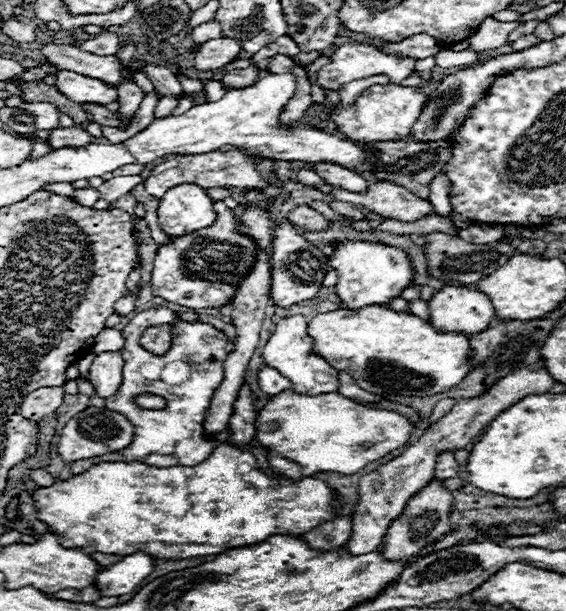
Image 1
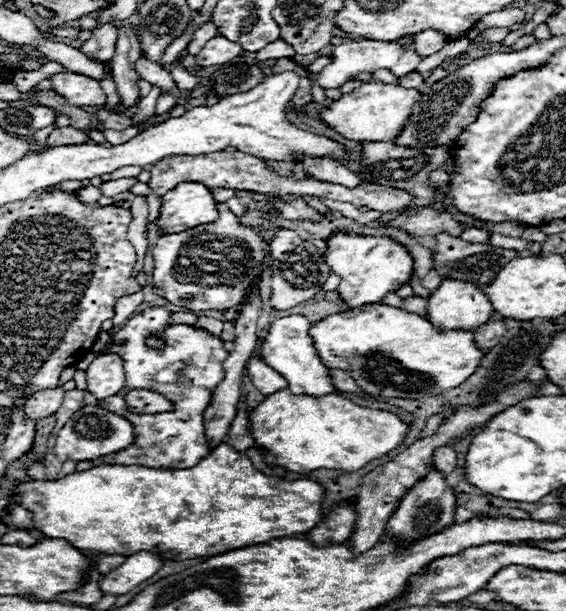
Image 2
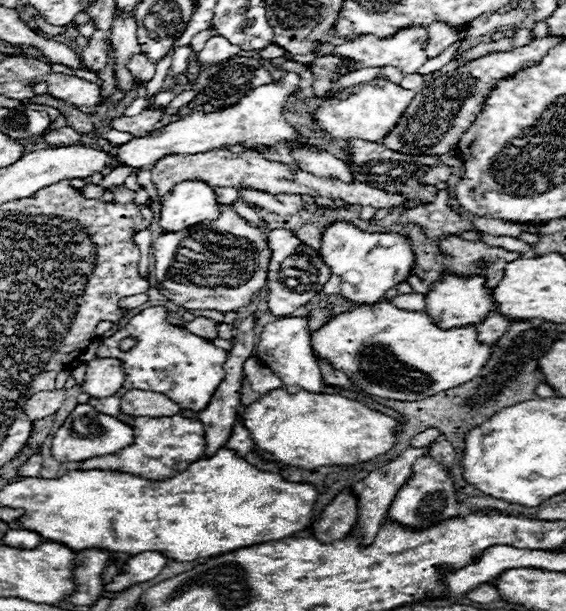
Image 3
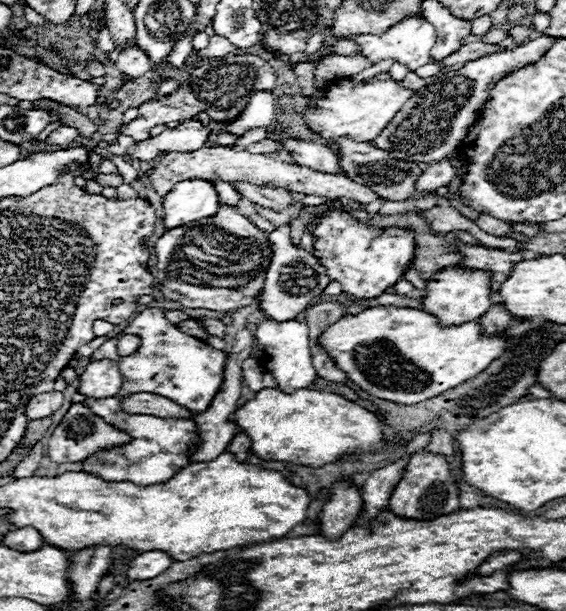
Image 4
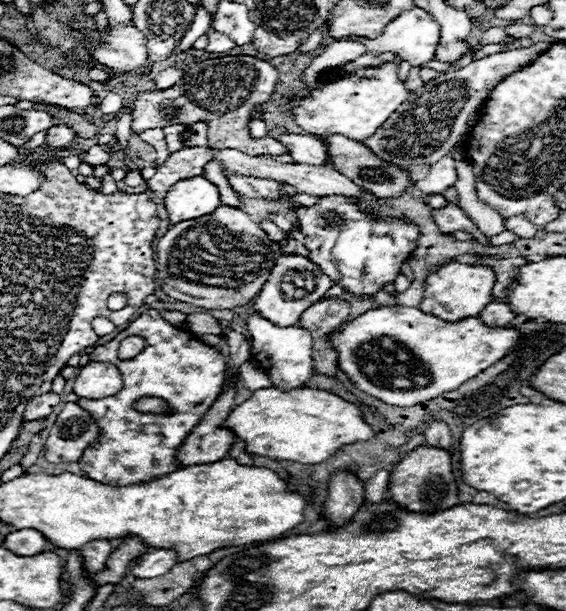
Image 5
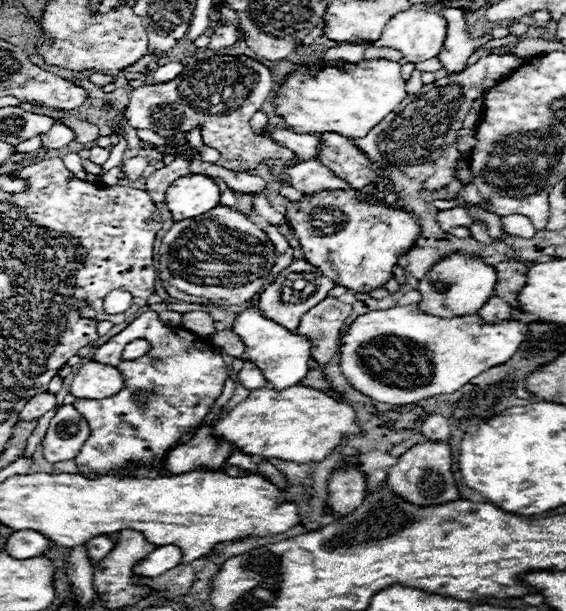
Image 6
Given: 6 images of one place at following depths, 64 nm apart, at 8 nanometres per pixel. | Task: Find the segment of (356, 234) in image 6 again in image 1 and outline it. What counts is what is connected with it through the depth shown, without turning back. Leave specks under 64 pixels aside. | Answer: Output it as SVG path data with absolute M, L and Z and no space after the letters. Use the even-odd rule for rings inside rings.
M340 242L330 256L330 266L338 274L336 294L342 304L350 310L358 310L364 306L384 306L392 298L400 296L412 284L412 266L406 252L372 242Z

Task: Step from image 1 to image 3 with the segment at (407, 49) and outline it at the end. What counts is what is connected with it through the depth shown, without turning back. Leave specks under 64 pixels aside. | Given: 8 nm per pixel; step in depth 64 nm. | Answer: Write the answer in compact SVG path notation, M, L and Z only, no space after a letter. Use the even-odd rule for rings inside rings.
M434 22L428 28L428 36L430 40L426 42L426 56L432 58L432 56L438 56L442 50L446 50L452 42L466 38L466 28L448 28L446 24Z

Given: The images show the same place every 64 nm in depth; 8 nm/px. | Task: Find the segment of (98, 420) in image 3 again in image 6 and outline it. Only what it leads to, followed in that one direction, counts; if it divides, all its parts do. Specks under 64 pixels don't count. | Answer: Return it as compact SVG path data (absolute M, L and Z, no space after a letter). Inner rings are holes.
M64 404L52 418L50 428L44 436L44 458L52 464L62 460L74 460L88 436L90 426L86 424L86 418L72 404Z

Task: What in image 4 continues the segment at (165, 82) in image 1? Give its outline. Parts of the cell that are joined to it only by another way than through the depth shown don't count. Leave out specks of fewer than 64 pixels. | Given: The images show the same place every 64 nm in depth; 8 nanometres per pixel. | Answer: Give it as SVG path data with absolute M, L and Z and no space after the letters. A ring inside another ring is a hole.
M138 46L136 48L126 48L124 52L120 48L114 48L112 54L108 54L108 60L126 76L130 78L140 78L146 72L152 70L154 64L150 64L146 52L142 52Z

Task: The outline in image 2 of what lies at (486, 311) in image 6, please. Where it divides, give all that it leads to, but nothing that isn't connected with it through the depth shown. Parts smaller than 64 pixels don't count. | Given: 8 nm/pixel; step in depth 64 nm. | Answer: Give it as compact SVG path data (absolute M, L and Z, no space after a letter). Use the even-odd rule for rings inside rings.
M498 318L498 320L490 320L488 324L480 326L476 332L474 332L474 344L478 344L482 348L482 352L488 352L494 344L498 344L498 340L506 334L506 326L504 322Z

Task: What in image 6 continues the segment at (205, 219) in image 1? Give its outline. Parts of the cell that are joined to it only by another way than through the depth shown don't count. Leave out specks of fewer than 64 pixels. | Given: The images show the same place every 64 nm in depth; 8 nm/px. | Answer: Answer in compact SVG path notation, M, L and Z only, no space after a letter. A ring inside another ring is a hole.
M188 174L178 178L166 192L166 206L176 222L196 218L220 204L218 186L202 174Z

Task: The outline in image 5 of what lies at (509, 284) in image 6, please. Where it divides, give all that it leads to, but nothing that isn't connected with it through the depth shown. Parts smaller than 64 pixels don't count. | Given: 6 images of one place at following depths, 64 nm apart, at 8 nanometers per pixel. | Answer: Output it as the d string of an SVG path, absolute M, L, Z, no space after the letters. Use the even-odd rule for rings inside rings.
M478 256L478 266L488 266L494 270L496 274L496 282L494 282L494 288L492 288L492 294L496 298L506 298L506 292L504 288L514 282L516 274L518 274L518 268L522 264L526 264L528 260L524 256L514 256L514 258L502 258L502 256Z

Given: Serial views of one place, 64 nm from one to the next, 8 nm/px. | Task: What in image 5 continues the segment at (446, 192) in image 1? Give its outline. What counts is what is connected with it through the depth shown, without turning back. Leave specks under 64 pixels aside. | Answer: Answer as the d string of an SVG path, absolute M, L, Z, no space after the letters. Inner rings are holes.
M448 154L442 160L438 160L436 164L432 164L428 176L424 180L414 182L414 186L426 194L440 193L453 186L456 178L458 174L454 166L454 158L452 154Z

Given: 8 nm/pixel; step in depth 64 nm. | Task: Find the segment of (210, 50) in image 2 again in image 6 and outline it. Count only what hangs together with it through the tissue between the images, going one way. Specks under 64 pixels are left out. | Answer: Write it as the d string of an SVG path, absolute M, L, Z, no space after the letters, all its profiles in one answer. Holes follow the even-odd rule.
M216 24L212 34L210 34L210 44L208 48L210 50L222 50L222 48L228 48L236 42L236 30L232 26L220 26Z

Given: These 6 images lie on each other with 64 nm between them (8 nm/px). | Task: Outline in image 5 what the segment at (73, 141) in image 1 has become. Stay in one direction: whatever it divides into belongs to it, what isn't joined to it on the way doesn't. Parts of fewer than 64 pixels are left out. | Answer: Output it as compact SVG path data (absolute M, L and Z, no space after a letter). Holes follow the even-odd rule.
M64 124L52 126L48 132L48 146L56 146L56 148L66 148L72 140L76 138L76 132Z

